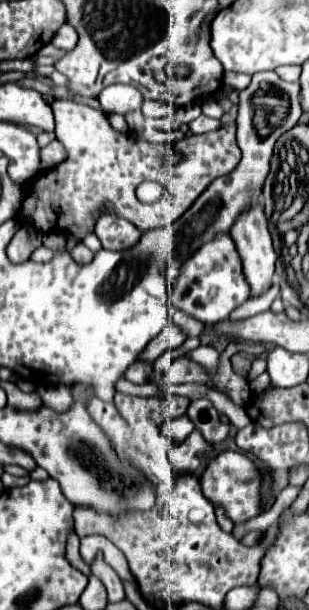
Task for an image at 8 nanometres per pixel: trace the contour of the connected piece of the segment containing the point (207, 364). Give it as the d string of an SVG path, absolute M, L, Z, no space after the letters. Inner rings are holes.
M200 345L198 349L190 351L188 357L194 359L196 363L202 363L208 373L214 371L214 367L216 367L216 363L218 363L218 351L216 351L214 347L204 347L204 345Z

